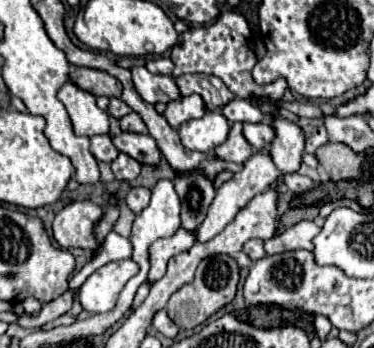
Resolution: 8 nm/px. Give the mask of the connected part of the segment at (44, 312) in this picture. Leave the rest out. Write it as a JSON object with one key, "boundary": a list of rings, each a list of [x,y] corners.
{"boundary":[[[67,290],[67,292],[61,294],[59,298],[55,298],[55,300],[47,302],[47,304],[43,304],[43,308],[41,308],[41,312],[39,312],[37,316],[27,318],[27,316],[21,314],[19,324],[21,324],[21,326],[27,326],[27,328],[39,328],[39,326],[43,326],[43,324],[47,324],[47,322],[59,318],[61,314],[65,314],[65,312],[71,310],[75,294],[77,294],[75,290]]]}

